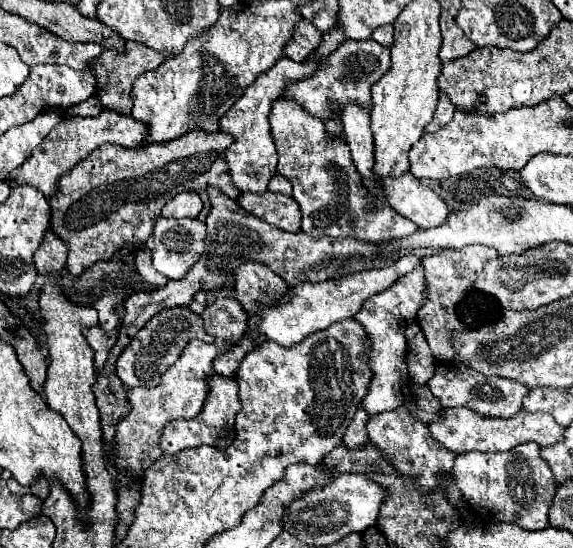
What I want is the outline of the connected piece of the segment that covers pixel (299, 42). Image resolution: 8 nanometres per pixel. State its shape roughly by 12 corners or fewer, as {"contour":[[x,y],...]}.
{"contour":[[301,20],[285,46],[285,56],[303,62],[317,50],[321,32]]}

